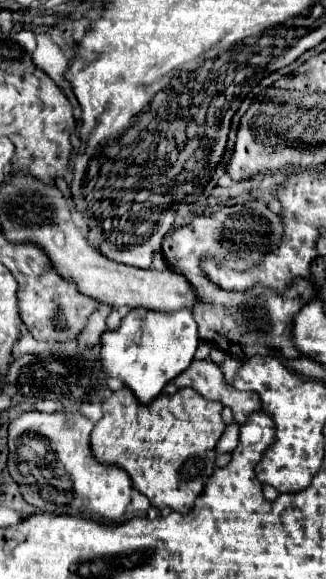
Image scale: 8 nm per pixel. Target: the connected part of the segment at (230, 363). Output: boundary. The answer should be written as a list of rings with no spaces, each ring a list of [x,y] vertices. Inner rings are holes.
[[[226,356],[226,360],[224,360],[221,365],[221,369],[228,384],[233,384],[233,376],[238,372],[240,366],[242,366],[240,360],[236,360],[236,358],[232,358],[232,356]]]

